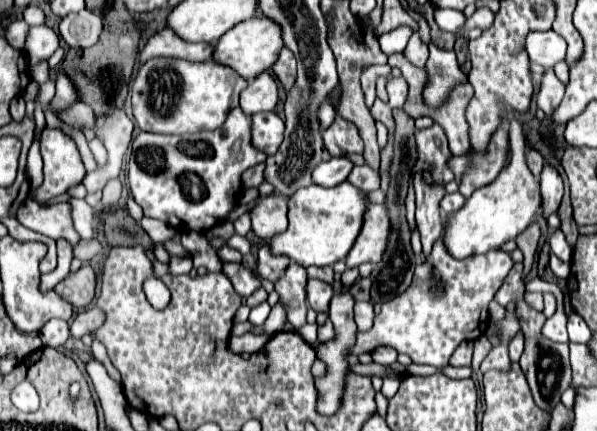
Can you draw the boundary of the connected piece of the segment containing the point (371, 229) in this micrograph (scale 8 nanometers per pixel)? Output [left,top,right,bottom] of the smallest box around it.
[347,204,391,268]

